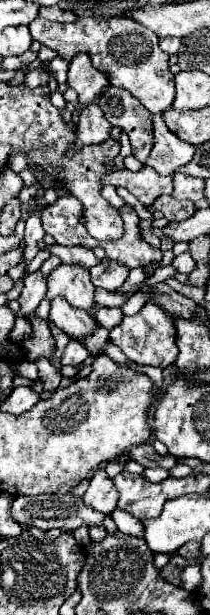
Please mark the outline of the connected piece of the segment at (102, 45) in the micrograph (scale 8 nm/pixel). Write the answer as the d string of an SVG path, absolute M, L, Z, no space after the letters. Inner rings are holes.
M36 18L30 26L34 40L58 52L58 58L70 62L76 54L88 54L94 68L104 72L112 86L132 92L150 112L164 112L174 102L174 76L168 54L158 48L158 36L130 18L82 18L76 22L50 22Z

